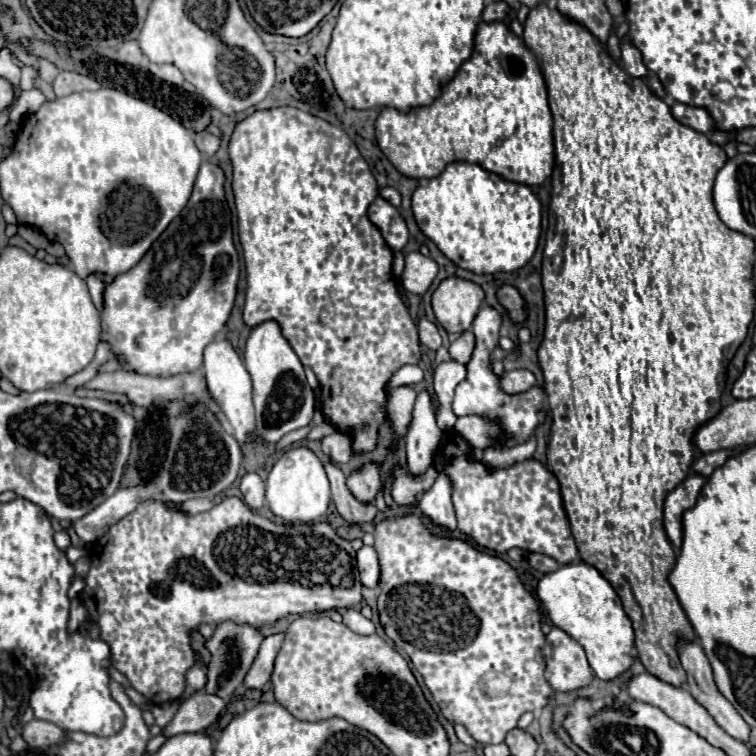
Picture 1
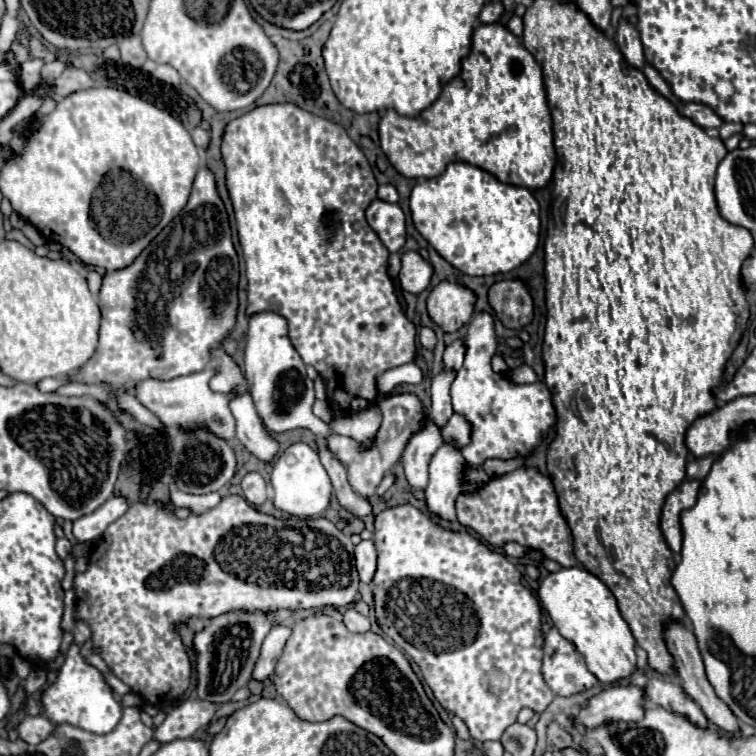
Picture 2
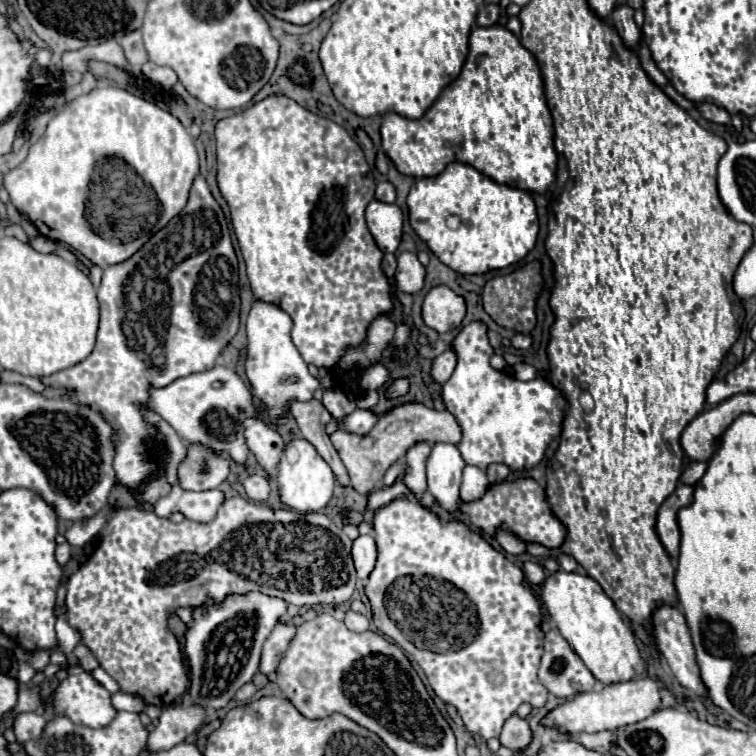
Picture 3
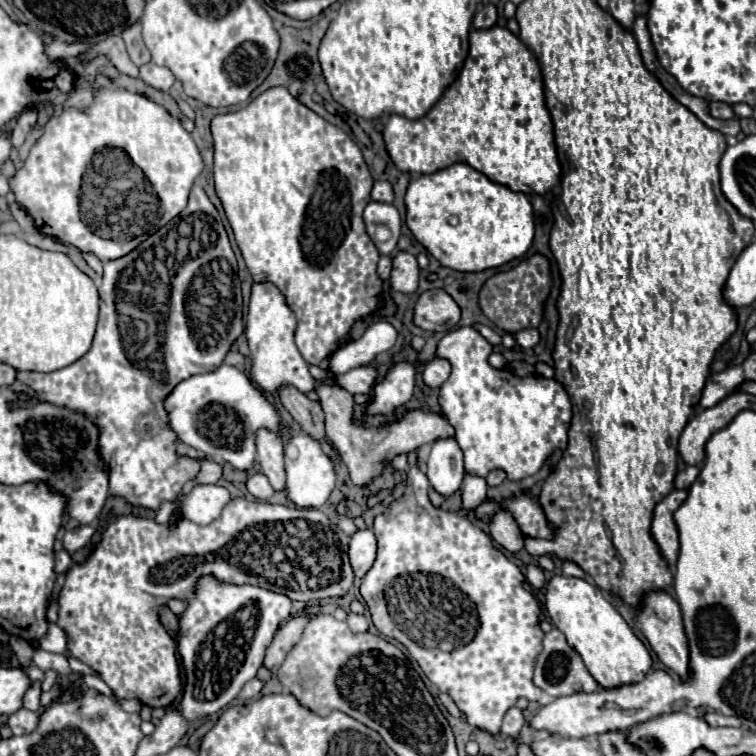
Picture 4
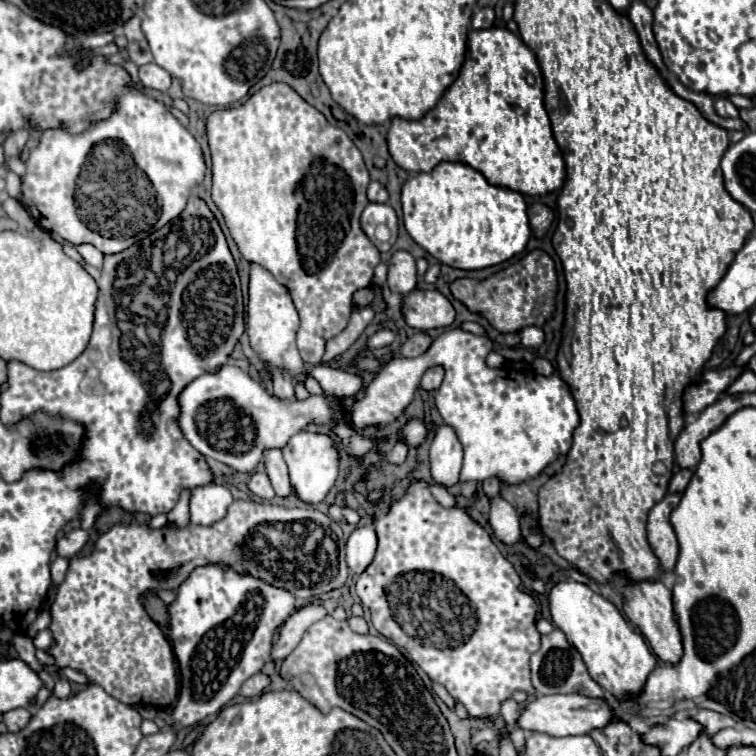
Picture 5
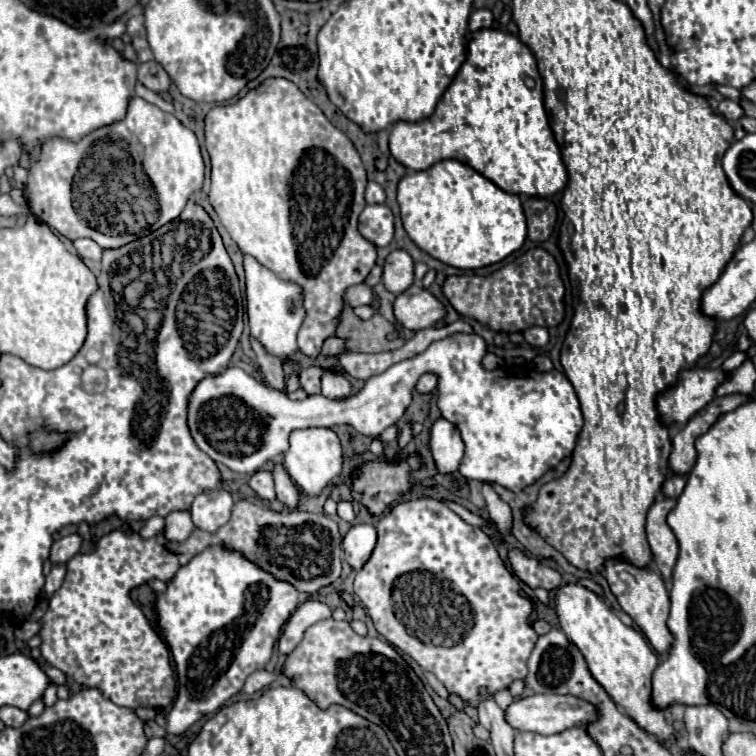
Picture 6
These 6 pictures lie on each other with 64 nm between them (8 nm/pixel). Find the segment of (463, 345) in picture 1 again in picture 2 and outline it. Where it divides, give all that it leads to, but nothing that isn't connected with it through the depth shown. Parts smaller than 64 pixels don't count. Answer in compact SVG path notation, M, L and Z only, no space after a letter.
M456 340L444 350L444 356L442 356L444 370L458 370L462 360L464 360L464 346L460 346L460 340Z

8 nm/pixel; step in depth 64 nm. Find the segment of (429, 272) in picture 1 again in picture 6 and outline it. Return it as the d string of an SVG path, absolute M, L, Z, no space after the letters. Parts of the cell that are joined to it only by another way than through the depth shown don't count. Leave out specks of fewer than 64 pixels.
M392 250L382 266L382 282L388 292L400 294L414 280L414 262L408 252Z

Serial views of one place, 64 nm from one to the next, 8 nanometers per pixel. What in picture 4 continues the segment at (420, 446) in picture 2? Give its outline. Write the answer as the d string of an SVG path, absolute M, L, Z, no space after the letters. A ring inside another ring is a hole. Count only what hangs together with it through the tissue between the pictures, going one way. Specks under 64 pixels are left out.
M410 452L408 454L408 478L406 478L406 490L404 490L404 496L393 501L388 509L376 516L374 520L374 532L376 532L376 538L378 538L378 556L376 556L376 562L374 566L366 572L366 576L362 578L362 584L360 584L360 594L364 598L364 602L368 604L368 610L372 614L372 622L374 626L378 628L380 634L388 636L388 638L394 638L398 640L402 646L406 646L406 650L412 654L412 658L418 662L418 666L422 668L422 672L430 678L432 684L436 684L436 688L440 692L446 692L454 702L456 706L466 714L466 722L470 726L478 726L490 734L498 732L500 726L502 726L502 718L506 714L506 710L510 706L516 704L516 700L520 696L528 698L528 700L540 700L542 696L542 690L538 690L532 682L532 674L534 674L534 660L536 660L536 654L540 654L542 650L542 638L544 638L544 632L540 630L538 626L538 616L540 616L540 606L536 602L536 598L530 594L530 590L522 588L524 584L524 576L520 572L520 568L510 562L494 544L492 544L492 538L480 530L478 526L474 526L470 520L468 520L468 512L470 508L476 508L482 500L484 500L484 494L488 488L484 488L484 478L480 480L478 476L472 476L471 474L464 475L461 492L463 493L463 506L458 512L446 512L446 510L440 510L436 506L432 506L430 498L428 498L428 478L424 472L420 472L420 468L416 466L416 460L418 460L418 452ZM472 602L472 606L476 608L476 618L468 618L468 604Z

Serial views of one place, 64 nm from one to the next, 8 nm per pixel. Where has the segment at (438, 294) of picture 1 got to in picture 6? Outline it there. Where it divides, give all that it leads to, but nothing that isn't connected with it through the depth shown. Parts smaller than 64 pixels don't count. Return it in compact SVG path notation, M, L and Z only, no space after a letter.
M412 284L408 290L396 296L394 300L394 316L408 330L430 328L444 318L442 304L420 286Z

